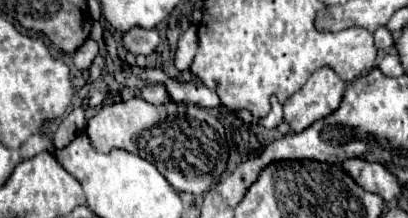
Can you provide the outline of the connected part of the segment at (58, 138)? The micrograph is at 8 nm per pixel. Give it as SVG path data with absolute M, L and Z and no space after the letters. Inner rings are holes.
M82 103L78 107L74 107L66 119L62 119L62 123L58 125L58 129L56 129L54 137L52 137L54 153L58 153L60 149L64 149L78 133L84 131L84 125L86 125L86 119L84 119L86 109L88 109L88 105Z

